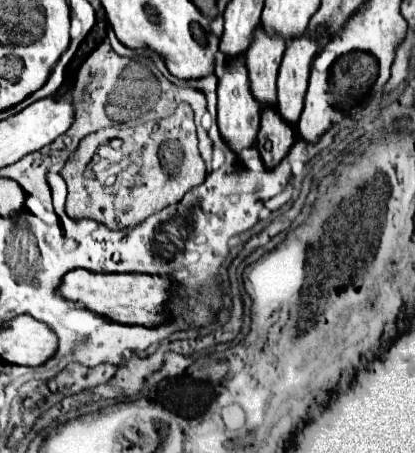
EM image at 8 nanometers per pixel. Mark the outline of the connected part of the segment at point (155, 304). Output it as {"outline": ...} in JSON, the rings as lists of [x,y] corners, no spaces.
{"outline":[[[73,269],[63,277],[59,285],[59,293],[69,301],[81,301],[87,309],[109,317],[111,321],[125,325],[145,325],[159,327],[167,323],[167,315],[163,305],[169,301],[173,291],[173,281],[159,275],[143,275],[143,273],[91,273],[85,269]]]}

